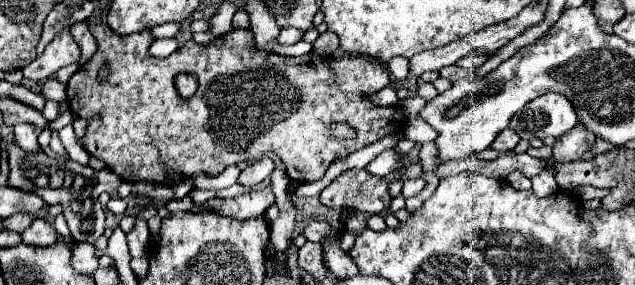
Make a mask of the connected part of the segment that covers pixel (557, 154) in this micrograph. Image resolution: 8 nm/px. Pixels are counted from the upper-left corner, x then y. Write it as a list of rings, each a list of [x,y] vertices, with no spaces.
[[[579,124],[571,128],[567,134],[559,136],[553,146],[553,158],[557,162],[575,162],[581,160],[583,152],[591,150],[595,144],[595,136],[587,134],[587,130]]]

